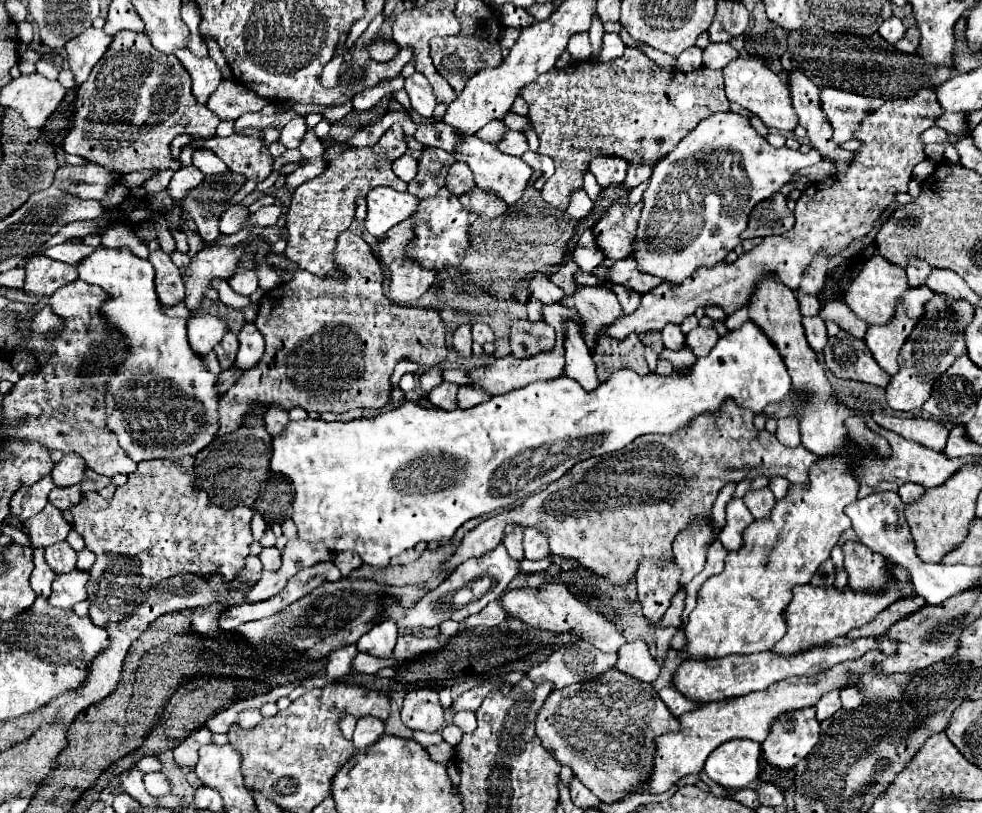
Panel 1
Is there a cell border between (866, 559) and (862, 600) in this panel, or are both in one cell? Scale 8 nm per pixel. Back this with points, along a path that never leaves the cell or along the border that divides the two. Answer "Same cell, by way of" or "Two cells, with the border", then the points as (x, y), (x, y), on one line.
Two cells, with the border (848, 584), (854, 590), (861, 591), (886, 587), (888, 582), (891, 582), (891, 574), (888, 572), (886, 560)

